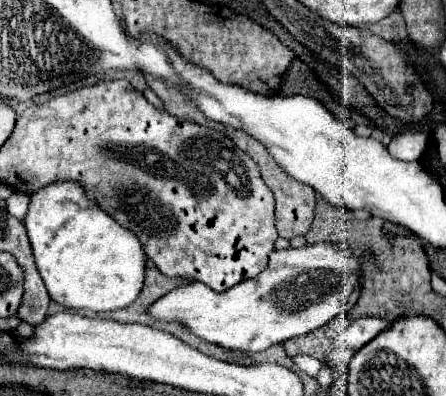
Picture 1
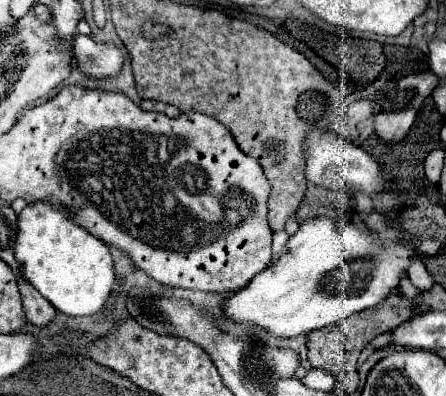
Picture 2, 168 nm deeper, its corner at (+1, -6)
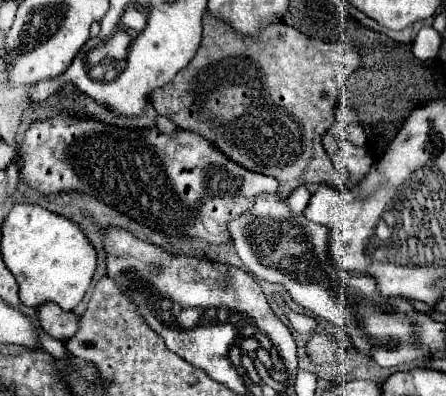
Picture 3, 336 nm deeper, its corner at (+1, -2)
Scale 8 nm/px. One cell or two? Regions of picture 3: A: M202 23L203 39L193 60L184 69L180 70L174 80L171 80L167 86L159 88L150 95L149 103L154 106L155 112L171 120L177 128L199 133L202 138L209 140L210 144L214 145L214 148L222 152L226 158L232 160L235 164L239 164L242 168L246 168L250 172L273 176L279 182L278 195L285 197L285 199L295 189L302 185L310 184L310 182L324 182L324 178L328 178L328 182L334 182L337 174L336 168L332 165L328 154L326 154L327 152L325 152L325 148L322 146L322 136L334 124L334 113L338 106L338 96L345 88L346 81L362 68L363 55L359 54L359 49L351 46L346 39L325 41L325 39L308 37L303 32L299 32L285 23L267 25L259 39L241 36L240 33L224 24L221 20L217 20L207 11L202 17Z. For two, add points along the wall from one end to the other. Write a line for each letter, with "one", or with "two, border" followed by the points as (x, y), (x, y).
A: one

